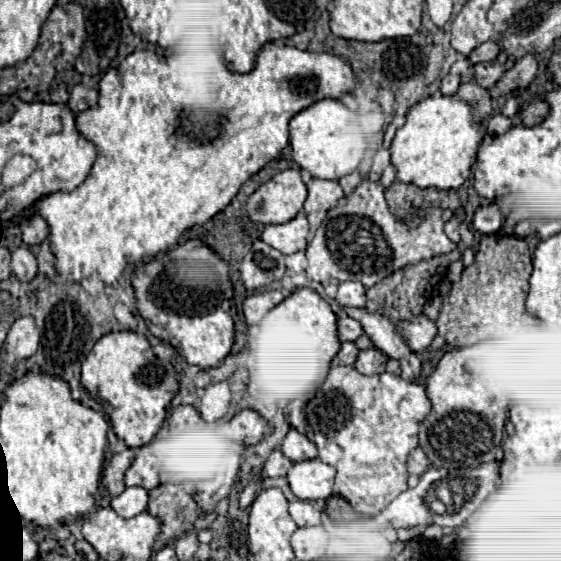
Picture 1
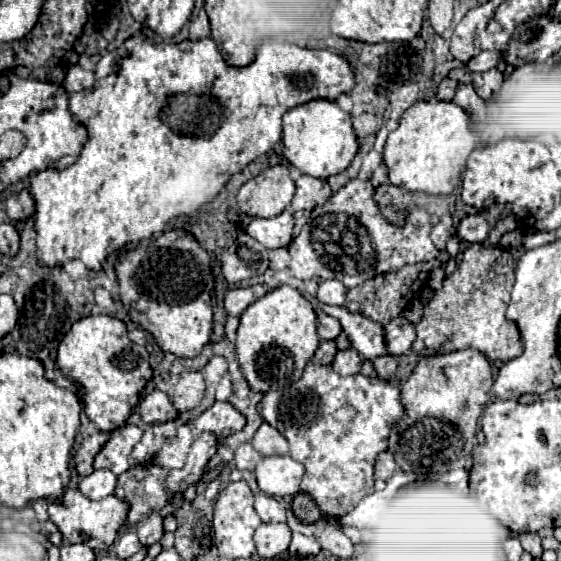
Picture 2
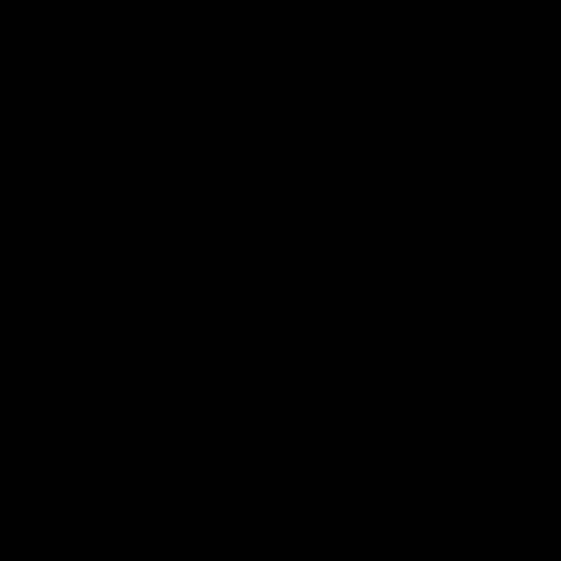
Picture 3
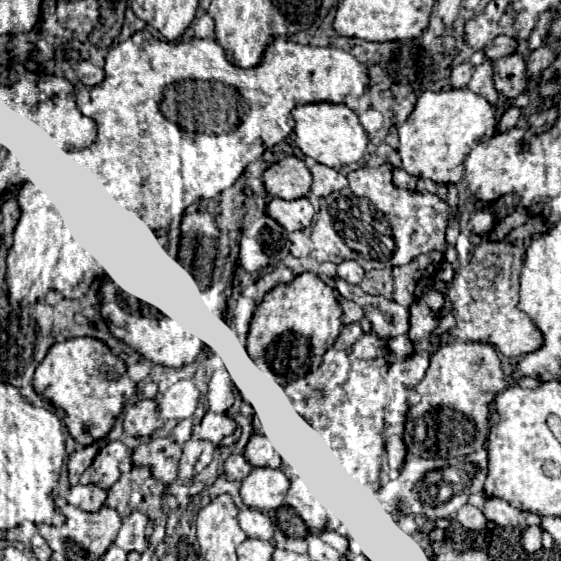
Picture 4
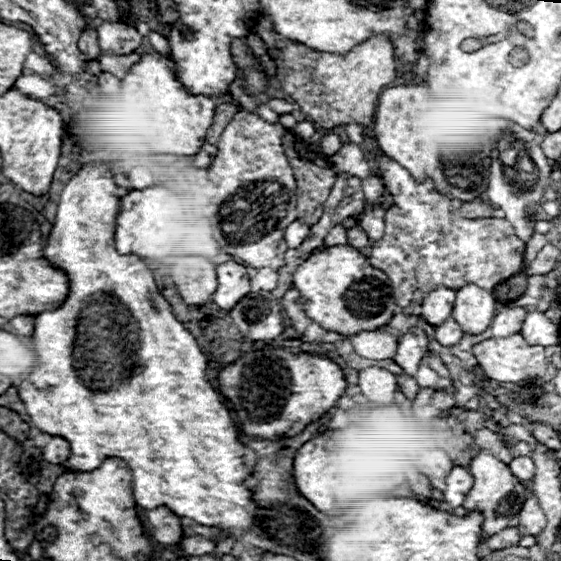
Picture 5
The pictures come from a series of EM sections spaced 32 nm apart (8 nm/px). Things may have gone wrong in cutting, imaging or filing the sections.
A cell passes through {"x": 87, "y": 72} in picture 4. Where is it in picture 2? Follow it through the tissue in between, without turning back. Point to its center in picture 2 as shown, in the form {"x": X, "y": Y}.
{"x": 77, "y": 80}

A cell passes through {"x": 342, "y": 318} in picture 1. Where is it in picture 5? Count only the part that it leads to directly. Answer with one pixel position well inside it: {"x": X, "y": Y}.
{"x": 338, "y": 234}

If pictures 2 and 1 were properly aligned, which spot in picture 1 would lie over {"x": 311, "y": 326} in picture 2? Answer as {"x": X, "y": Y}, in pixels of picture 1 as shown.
{"x": 332, "y": 328}

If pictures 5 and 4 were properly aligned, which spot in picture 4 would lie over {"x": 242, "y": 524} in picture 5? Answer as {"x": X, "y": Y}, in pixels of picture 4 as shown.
{"x": 10, "y": 297}

